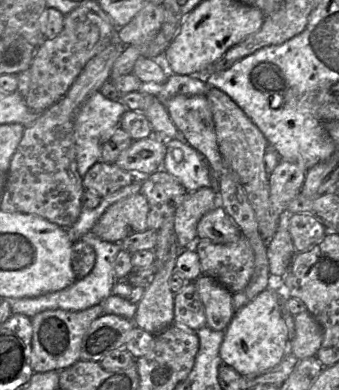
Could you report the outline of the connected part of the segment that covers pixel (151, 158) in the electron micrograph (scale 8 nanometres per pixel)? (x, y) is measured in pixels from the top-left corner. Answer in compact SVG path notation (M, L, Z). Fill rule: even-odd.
M151 135L133 141L117 158L115 164L119 168L130 172L136 178L147 177L161 169L166 149L165 141Z

